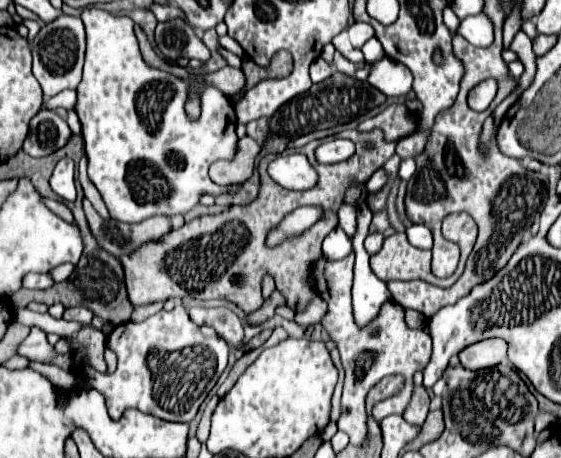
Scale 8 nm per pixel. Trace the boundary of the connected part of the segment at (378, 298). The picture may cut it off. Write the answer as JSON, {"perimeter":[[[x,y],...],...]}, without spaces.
{"perimeter":[[[360,203],[356,207],[356,235],[352,239],[354,245],[354,253],[356,253],[356,263],[354,263],[354,289],[352,289],[352,303],[354,303],[354,317],[358,325],[366,325],[370,323],[382,303],[386,303],[390,297],[390,291],[386,287],[384,281],[380,281],[374,271],[370,269],[370,255],[364,249],[364,239],[368,235],[368,227],[372,221],[372,213],[366,207],[366,203]]]}

